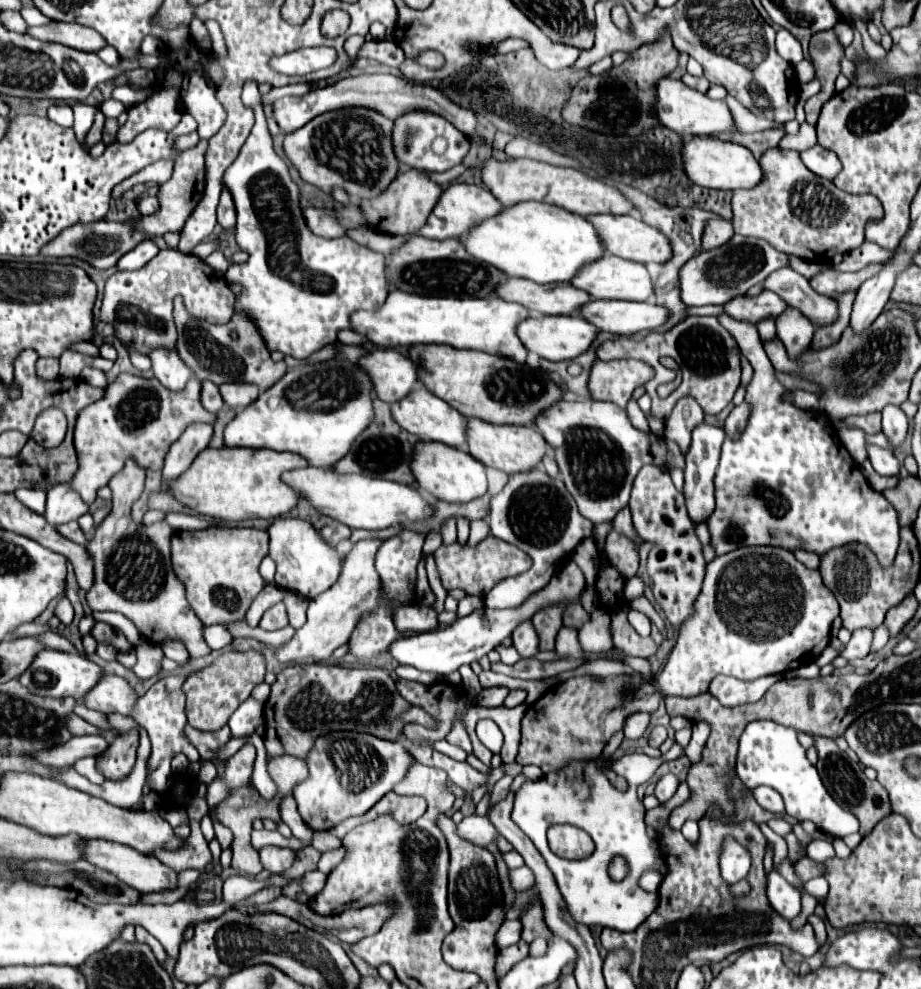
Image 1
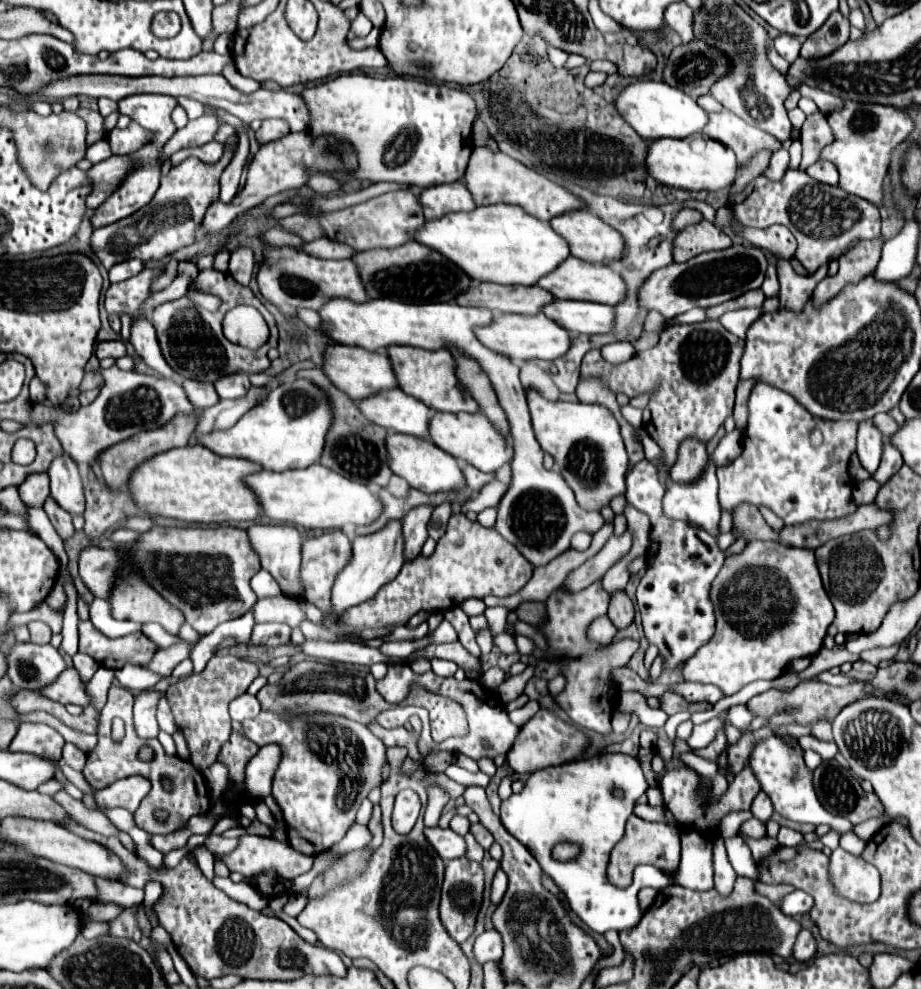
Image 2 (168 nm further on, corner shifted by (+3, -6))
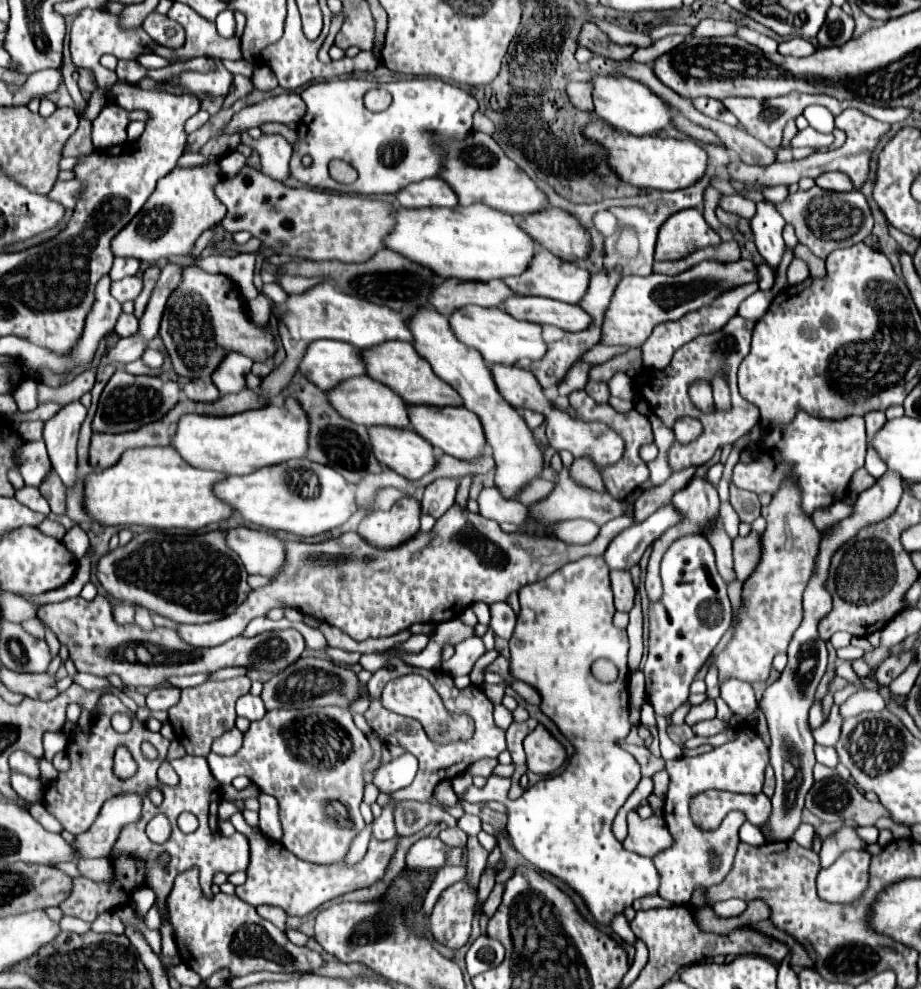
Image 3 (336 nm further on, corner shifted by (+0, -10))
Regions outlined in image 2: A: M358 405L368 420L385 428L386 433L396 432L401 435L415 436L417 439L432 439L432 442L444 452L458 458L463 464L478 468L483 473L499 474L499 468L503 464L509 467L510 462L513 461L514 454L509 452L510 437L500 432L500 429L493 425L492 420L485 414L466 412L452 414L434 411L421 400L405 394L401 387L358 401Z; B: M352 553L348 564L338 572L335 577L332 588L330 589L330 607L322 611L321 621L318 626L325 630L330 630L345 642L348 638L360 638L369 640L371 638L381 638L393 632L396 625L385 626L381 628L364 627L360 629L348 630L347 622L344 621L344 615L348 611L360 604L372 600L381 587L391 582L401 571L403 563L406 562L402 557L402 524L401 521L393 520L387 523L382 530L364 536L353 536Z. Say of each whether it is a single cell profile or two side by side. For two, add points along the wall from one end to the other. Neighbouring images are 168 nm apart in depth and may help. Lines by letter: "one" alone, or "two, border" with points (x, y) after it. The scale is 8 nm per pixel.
A: two, border (434, 411), (428, 425), (432, 438)
B: one

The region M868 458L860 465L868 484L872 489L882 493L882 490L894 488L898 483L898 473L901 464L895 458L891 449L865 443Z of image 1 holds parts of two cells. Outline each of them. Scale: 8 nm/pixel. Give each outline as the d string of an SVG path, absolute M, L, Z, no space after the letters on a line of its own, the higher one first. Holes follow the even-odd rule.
M865 443L865 450L868 460L875 472L881 476L897 477L900 472L901 464L895 458L891 449L882 448L882 446Z
M866 459L860 467L862 473L865 474L866 480L868 480L868 484L870 484L872 489L877 490L880 493L882 493L882 490L894 488L898 483L898 476L881 476L876 473L868 459Z

